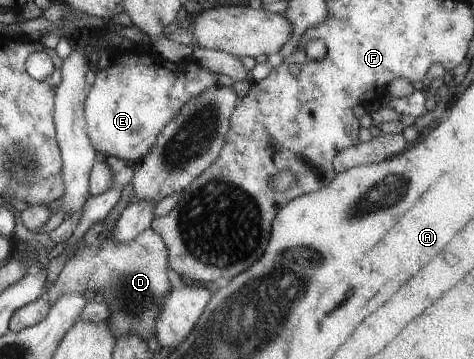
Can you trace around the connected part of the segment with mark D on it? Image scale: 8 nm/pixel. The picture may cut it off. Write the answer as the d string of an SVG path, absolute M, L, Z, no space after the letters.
M103 221L93 222L83 236L83 247L67 260L45 296L53 304L66 293L91 297L100 294L108 305L106 321L116 341L122 335L137 335L149 341L154 337L164 297L172 290L168 281L168 257L164 239L151 228L144 229L130 242L118 242L112 236L104 238Z

